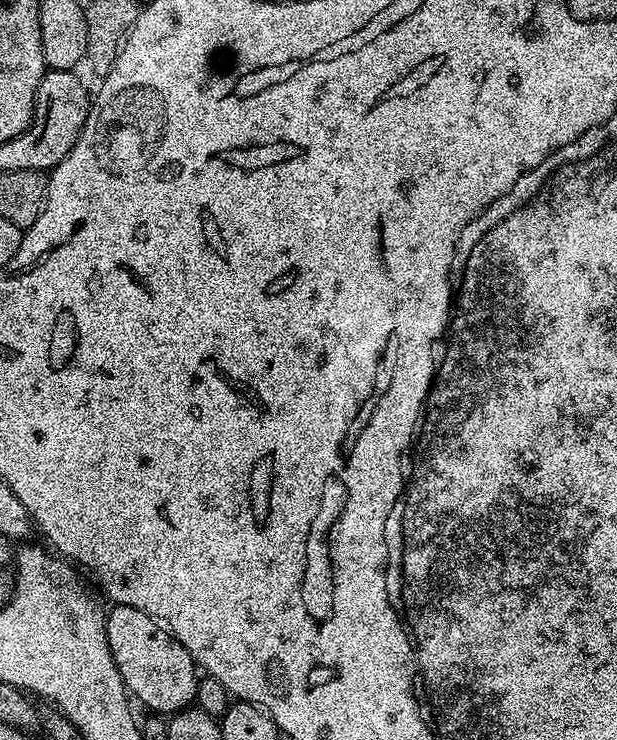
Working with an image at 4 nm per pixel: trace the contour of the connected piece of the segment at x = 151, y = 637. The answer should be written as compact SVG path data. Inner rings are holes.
M115 605L107 613L104 625L106 626L106 638L110 642L110 654L116 663L118 674L122 674L124 686L133 697L136 696L145 704L152 708L156 714L175 714L189 707L196 699L196 685L198 683L198 669L192 655L172 637L171 632L154 618L142 614L142 610L134 610L130 606Z

